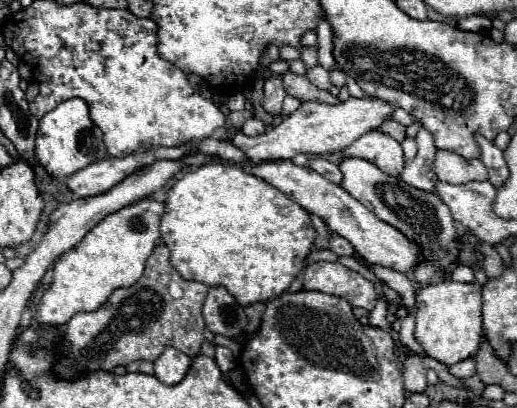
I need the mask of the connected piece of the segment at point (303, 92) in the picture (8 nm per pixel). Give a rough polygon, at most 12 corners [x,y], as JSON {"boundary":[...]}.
{"boundary":[[285,72],[283,86],[301,102],[333,104],[333,94],[319,90],[307,76]]}

